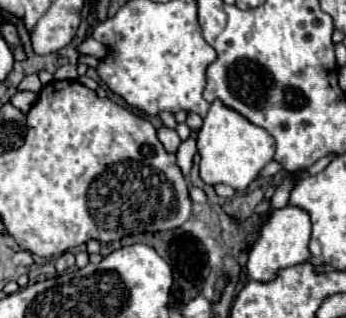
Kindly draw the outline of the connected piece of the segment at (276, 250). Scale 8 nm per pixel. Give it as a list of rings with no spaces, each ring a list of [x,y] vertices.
[[[295,205],[273,209],[267,215],[261,233],[249,253],[249,261],[247,261],[249,277],[255,281],[269,281],[275,277],[277,269],[285,269],[309,261],[309,233],[311,233],[311,225],[309,225],[309,213],[305,213],[305,209]]]

